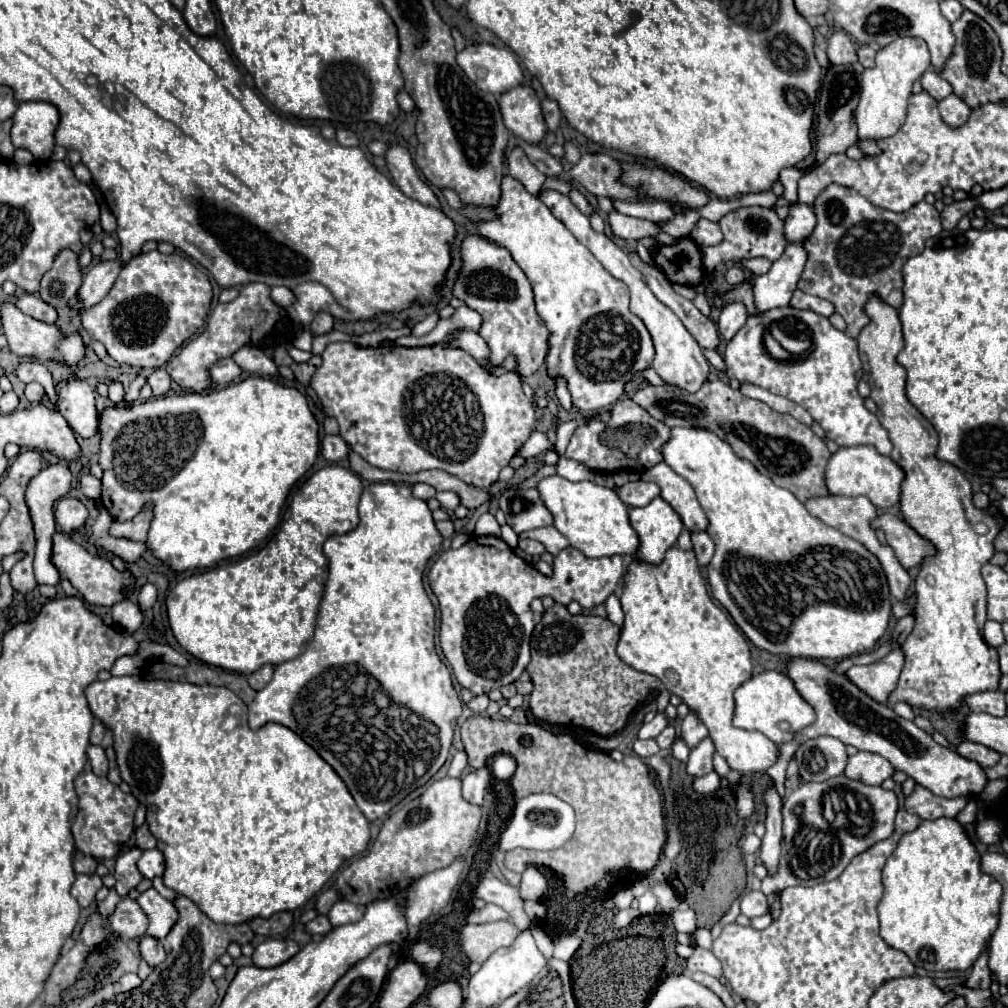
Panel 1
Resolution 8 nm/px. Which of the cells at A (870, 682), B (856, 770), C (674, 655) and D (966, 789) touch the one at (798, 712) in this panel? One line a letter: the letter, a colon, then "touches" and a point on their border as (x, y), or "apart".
A: apart
B: apart
C: touches (743, 727)
D: touches (807, 702)

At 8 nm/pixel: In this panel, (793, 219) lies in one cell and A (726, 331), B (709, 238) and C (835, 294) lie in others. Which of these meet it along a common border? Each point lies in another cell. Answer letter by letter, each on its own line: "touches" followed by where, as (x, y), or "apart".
A: apart
B: apart
C: touches (815, 222)

